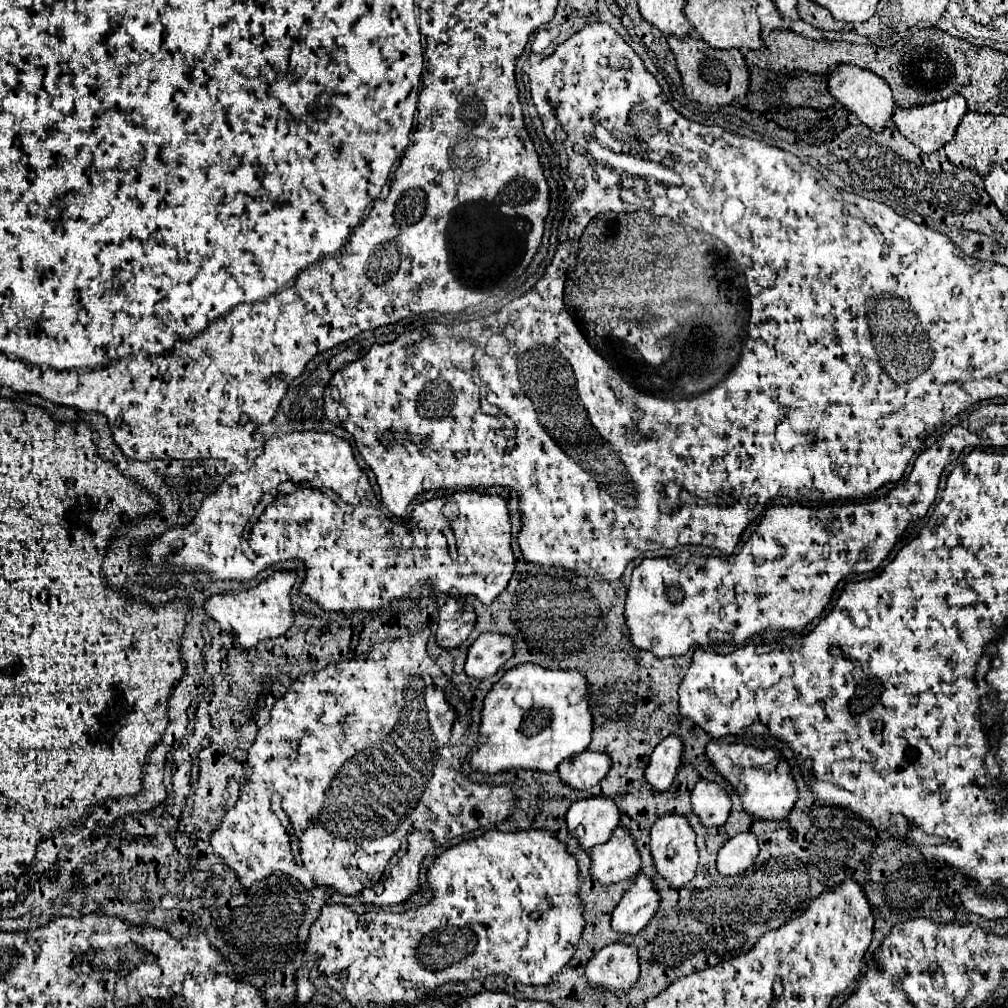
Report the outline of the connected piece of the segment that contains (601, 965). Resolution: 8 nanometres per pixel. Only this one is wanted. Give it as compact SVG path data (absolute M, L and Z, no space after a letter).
M618 942L604 946L588 962L586 978L592 986L626 994L638 980L638 948Z

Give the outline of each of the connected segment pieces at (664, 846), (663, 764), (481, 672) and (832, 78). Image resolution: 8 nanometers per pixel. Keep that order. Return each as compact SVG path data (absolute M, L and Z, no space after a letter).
M666 814L660 816L656 820L656 824L652 826L652 840L650 840L650 848L652 848L652 856L654 856L654 864L656 870L662 878L666 878L670 884L674 884L676 888L688 884L694 874L696 874L696 864L698 864L698 848L696 848L696 834L690 826L690 822L686 820L686 816L682 814Z
M666 736L664 742L660 742L650 756L650 764L646 768L648 784L652 784L660 792L666 790L678 772L682 750L684 742L680 736Z
M480 634L468 648L466 658L466 674L470 678L488 678L498 672L498 668L512 658L514 654L514 640L506 634Z
M840 64L828 72L828 90L840 104L844 104L852 114L858 116L860 122L864 122L872 130L884 130L888 126L892 118L892 110L894 110L892 90L874 72L868 72L864 68L850 66L850 64Z

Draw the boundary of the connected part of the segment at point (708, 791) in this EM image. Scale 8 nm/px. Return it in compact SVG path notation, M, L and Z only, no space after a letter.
M700 780L692 792L692 808L706 828L724 826L732 810L732 800L722 784Z

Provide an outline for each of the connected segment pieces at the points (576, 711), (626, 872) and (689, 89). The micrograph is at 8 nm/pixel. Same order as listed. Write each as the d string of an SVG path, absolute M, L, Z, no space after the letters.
M520 664L508 670L488 692L478 750L470 756L470 764L484 774L514 768L554 772L562 760L588 748L592 726L588 680L584 674L578 670L550 670L538 664Z
M616 826L606 844L598 844L590 850L592 856L592 878L602 884L622 882L634 878L642 866L640 852L632 834Z
M668 36L668 46L676 56L678 72L682 76L682 84L684 84L684 92L694 102L722 106L722 104L730 104L736 96L746 94L748 68L746 68L746 62L742 62L742 54L738 48L716 50L716 48L710 48L698 36L686 36L686 38Z

